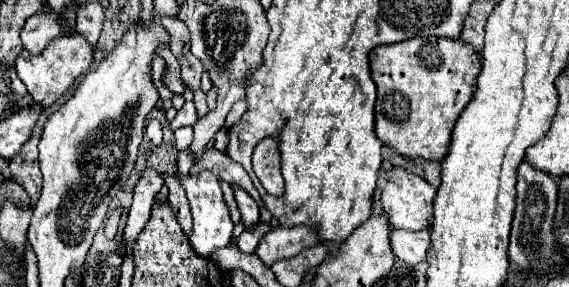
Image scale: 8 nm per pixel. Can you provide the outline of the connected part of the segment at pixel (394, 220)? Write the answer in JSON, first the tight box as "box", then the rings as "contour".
{"box":[380,168,436,230],"contour":[[[392,168],[388,170],[388,182],[380,192],[380,204],[382,210],[388,212],[392,228],[402,228],[402,230],[428,230],[432,226],[432,202],[436,196],[436,188],[430,186],[424,178],[406,172],[402,168]]]}

